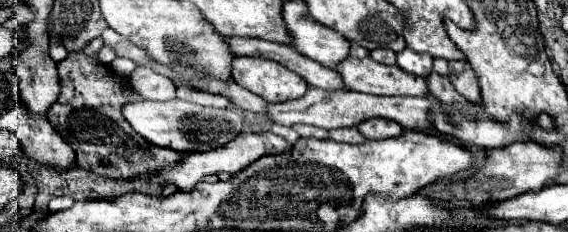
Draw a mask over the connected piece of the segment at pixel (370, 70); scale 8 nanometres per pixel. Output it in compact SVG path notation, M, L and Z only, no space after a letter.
M371 57L343 61L337 71L341 73L349 91L371 93L371 95L413 95L425 97L429 93L425 77L405 73L397 65L383 65Z

